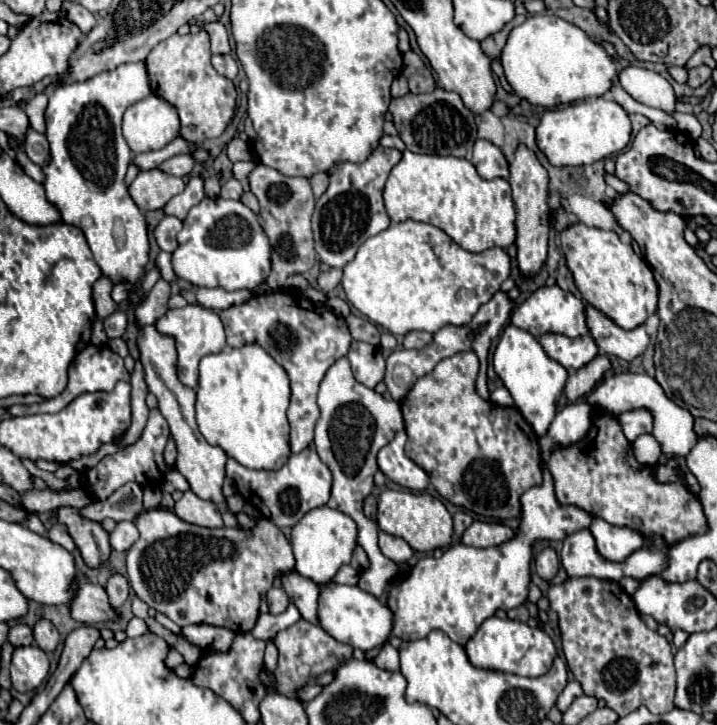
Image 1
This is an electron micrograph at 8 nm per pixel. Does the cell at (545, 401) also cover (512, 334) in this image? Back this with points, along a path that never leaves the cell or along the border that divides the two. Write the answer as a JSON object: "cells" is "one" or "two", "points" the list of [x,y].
{"cells":"one","points":[[533,401],[515,378],[516,351]]}

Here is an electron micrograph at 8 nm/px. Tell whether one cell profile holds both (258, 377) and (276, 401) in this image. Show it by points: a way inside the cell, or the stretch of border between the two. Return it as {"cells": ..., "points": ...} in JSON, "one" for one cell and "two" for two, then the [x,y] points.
{"cells":"one","points":[[263,390]]}

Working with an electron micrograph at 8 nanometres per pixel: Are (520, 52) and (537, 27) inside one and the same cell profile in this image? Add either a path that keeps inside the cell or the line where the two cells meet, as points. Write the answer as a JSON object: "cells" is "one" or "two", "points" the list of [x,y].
{"cells":"one","points":[[525,53]]}

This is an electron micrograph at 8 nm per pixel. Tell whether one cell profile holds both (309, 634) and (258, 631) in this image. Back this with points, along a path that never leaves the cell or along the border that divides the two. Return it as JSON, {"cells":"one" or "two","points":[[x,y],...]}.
{"cells":"two","points":[[272,641],[279,631],[288,629],[291,625],[296,625],[301,619]]}

